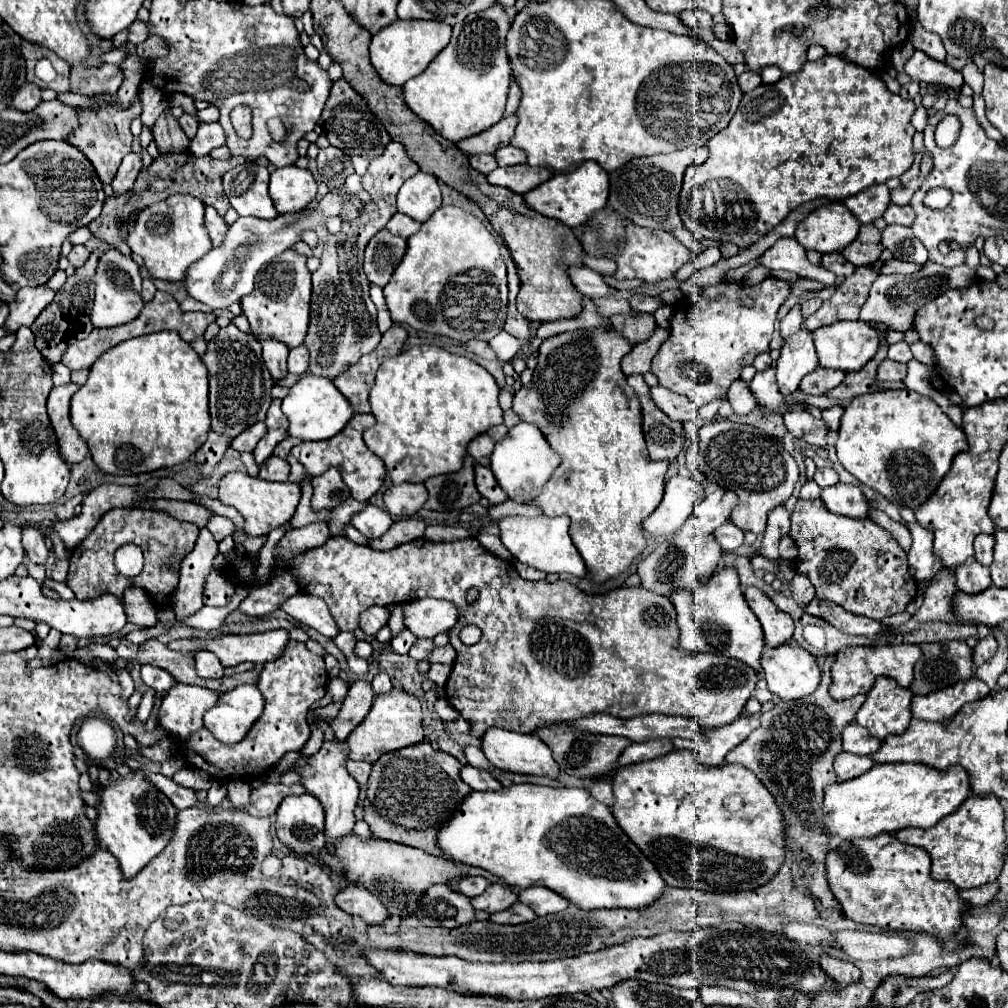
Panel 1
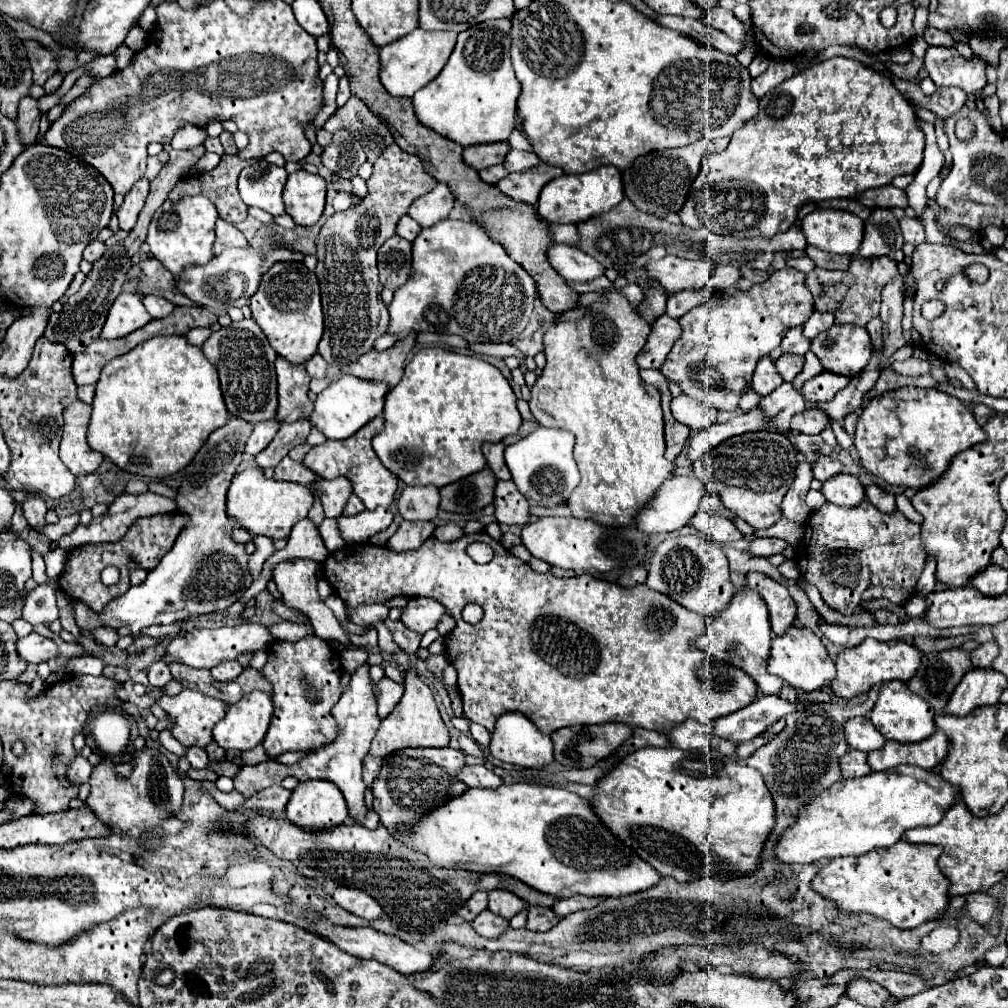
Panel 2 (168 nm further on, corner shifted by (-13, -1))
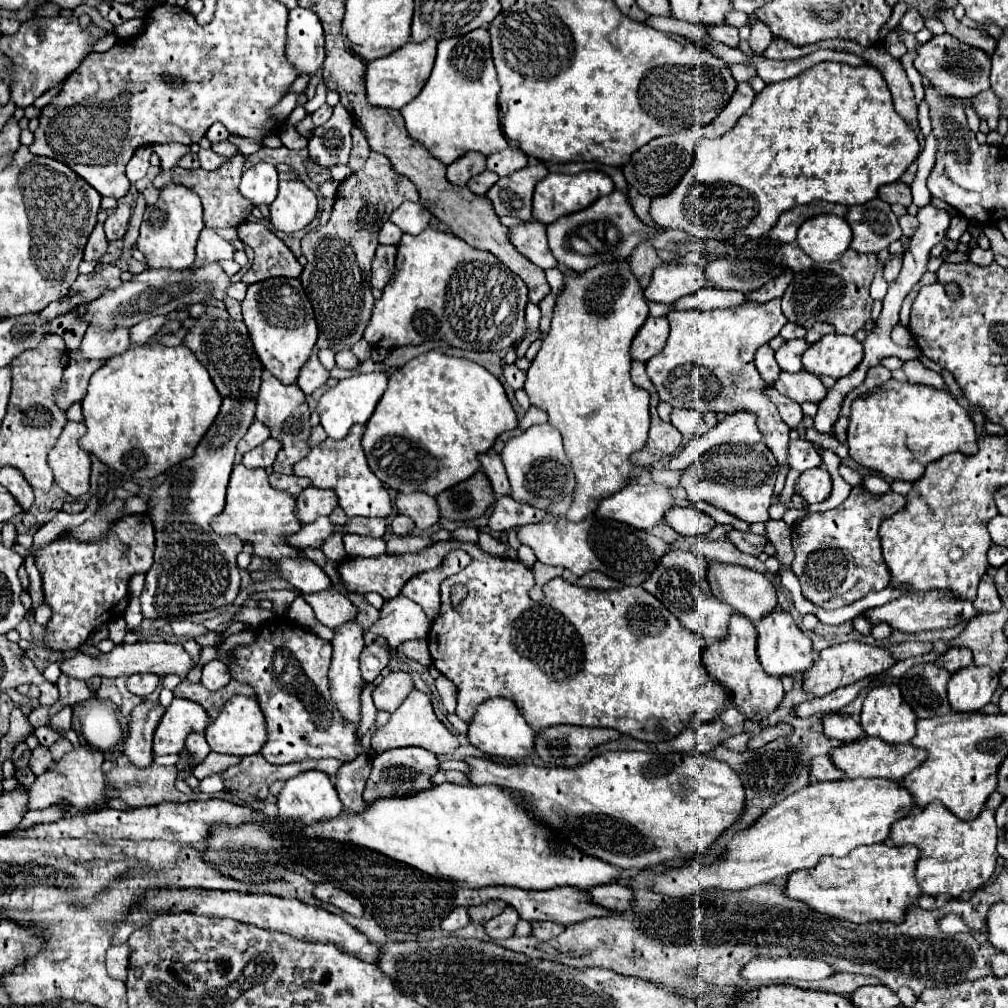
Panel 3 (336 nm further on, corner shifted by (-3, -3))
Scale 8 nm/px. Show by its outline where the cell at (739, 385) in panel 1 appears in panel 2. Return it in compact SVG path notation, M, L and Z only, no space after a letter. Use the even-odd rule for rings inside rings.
M769 356L761 358L757 368L755 368L755 374L753 374L753 380L751 380L751 388L753 392L757 392L761 398L771 394L779 384L781 384L781 376L777 374L775 370L775 364L771 362Z

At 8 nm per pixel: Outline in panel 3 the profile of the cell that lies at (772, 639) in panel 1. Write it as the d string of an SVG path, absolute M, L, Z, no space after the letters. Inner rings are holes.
M709 562L707 578L709 578L709 586L715 598L733 606L739 614L749 618L753 624L759 622L763 616L767 616L777 606L777 594L775 594L773 582L765 574L759 574L751 568L725 564L725 562Z

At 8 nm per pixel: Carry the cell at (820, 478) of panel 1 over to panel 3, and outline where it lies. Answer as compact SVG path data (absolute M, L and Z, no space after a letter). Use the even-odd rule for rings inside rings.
M797 438L797 440L789 440L787 462L793 470L805 472L805 470L821 466L821 454L819 454L819 450L815 448L813 442Z

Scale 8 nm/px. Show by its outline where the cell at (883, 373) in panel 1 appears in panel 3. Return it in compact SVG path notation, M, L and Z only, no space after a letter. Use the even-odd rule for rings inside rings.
M907 360L901 370L905 372L905 376L907 376L909 382L931 384L931 386L935 386L935 388L945 388L945 382L943 382L941 374L929 370L929 368L923 366L923 362L919 362L919 360Z

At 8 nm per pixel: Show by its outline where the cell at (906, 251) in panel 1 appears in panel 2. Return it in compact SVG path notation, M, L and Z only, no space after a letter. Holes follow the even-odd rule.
M901 218L899 220L901 224L901 232L903 232L903 238L905 242L917 246L917 244L923 244L925 242L925 232L923 232L923 224L917 220L917 218Z

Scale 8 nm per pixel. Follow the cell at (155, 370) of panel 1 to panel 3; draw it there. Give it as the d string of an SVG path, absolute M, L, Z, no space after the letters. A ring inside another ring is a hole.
M131 346L127 352L109 358L93 376L87 388L87 396L81 402L87 434L79 440L81 448L97 456L103 464L119 474L131 478L147 480L165 472L173 464L189 458L195 446L201 442L203 434L213 424L219 408L221 396L215 390L207 368L187 350L185 346Z

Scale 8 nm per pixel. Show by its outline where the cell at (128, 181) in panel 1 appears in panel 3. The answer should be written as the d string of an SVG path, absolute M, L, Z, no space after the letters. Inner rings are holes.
M119 204L115 208L115 212L105 220L105 234L107 234L107 240L121 240L127 232L127 224L129 224L129 218L131 218L131 210L127 204Z

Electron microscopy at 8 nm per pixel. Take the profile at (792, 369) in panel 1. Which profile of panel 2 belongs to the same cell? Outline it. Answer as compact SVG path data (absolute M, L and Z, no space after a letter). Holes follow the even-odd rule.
M783 382L769 396L761 398L759 408L771 420L769 430L785 430L787 432L793 414L805 410L805 398L799 394L799 390L793 384Z

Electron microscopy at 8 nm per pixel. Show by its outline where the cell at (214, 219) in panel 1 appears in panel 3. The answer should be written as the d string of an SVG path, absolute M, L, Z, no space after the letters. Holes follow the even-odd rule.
M205 228L197 240L197 258L191 268L199 268L209 262L229 260L229 258L233 258L233 254L235 254L235 248L227 240L223 240L219 234L215 234L215 230Z

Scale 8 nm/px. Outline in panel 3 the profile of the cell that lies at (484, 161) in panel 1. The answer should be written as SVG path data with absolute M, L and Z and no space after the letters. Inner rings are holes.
M485 170L485 172L481 172L479 176L475 176L475 178L471 178L469 182L467 182L467 188L473 192L473 194L479 194L479 196L485 196L487 194L487 190L495 184L499 180L499 176L495 174L495 172L489 172L489 170Z

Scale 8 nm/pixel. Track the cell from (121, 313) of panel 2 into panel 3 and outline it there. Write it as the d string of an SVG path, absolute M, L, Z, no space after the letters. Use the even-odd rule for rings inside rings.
M125 328L115 330L93 330L85 332L85 338L79 350L73 354L73 360L109 360L117 354L123 354L129 348L129 332Z

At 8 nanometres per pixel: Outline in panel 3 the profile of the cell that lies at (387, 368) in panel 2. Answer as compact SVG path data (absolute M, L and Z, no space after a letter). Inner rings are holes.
M351 350L337 352L337 354L335 354L335 362L337 362L337 366L343 368L343 370L353 370L353 368L359 366L359 360L357 360L357 356L355 356Z

